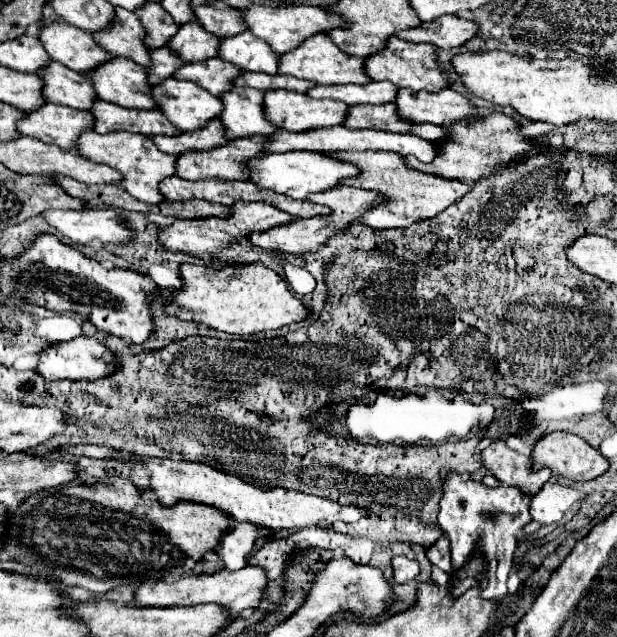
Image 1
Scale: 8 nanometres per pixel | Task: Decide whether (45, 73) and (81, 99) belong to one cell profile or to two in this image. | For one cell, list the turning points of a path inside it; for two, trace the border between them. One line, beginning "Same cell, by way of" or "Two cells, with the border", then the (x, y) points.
Same cell, by way of (81, 98)

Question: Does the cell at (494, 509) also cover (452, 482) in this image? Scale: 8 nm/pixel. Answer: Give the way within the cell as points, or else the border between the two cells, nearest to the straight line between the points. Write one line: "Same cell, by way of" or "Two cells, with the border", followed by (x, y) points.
Same cell, by way of (475, 497)

